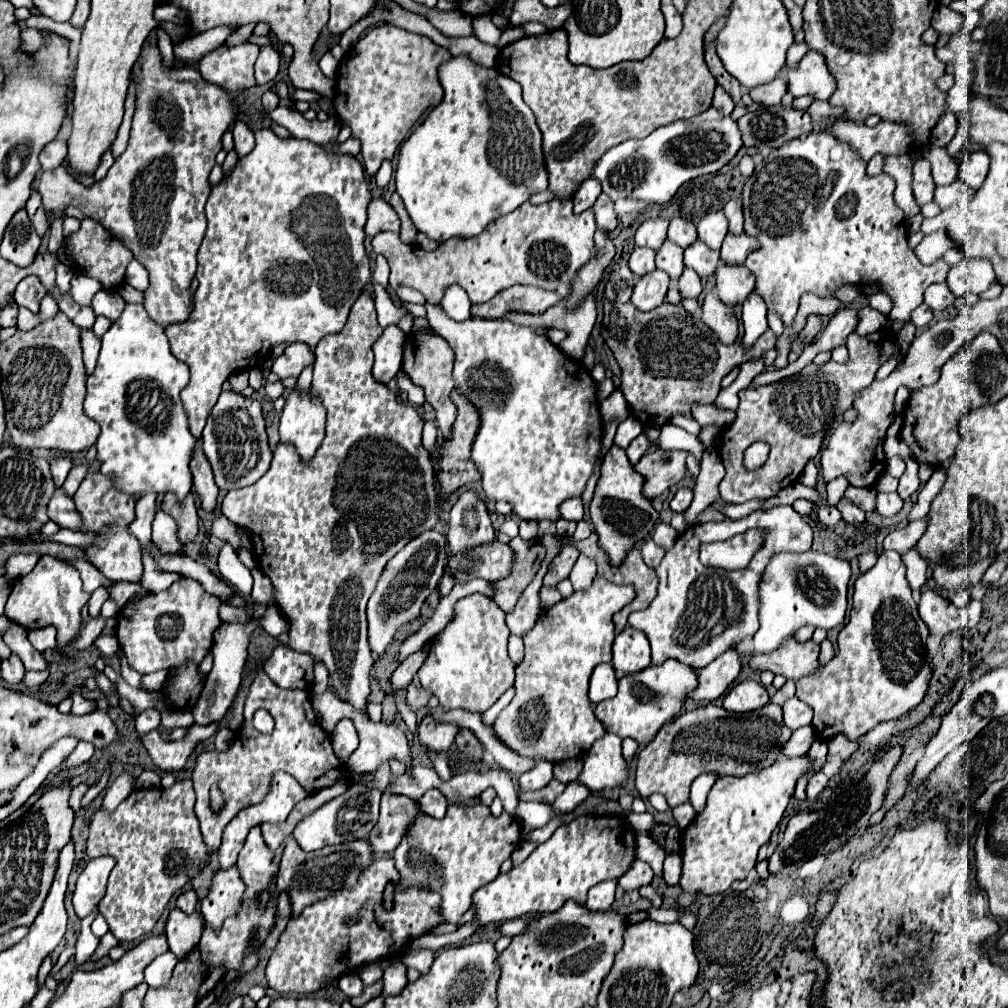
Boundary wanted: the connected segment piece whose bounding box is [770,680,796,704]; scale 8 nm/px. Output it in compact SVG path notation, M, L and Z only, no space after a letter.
M788 680L770 700L776 702L776 704L784 704L788 698L792 698L796 694L796 682L794 680Z

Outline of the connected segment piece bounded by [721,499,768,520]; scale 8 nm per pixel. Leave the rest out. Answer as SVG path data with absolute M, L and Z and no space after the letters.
M752 499L748 502L736 505L725 505L721 512L734 520L748 516L754 510L760 508L768 499Z

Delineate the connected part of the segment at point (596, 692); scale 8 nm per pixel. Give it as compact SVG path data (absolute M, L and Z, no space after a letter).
M598 664L592 672L592 678L590 678L590 702L592 704L598 704L606 698L612 698L616 696L618 692L618 686L616 686L616 672L612 668L612 664Z

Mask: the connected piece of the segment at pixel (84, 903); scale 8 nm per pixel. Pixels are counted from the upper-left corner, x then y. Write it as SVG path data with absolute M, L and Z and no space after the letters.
M98 856L86 864L84 872L76 882L76 890L72 896L74 910L80 918L98 910L98 904L106 894L106 882L112 868L114 868L112 856Z

